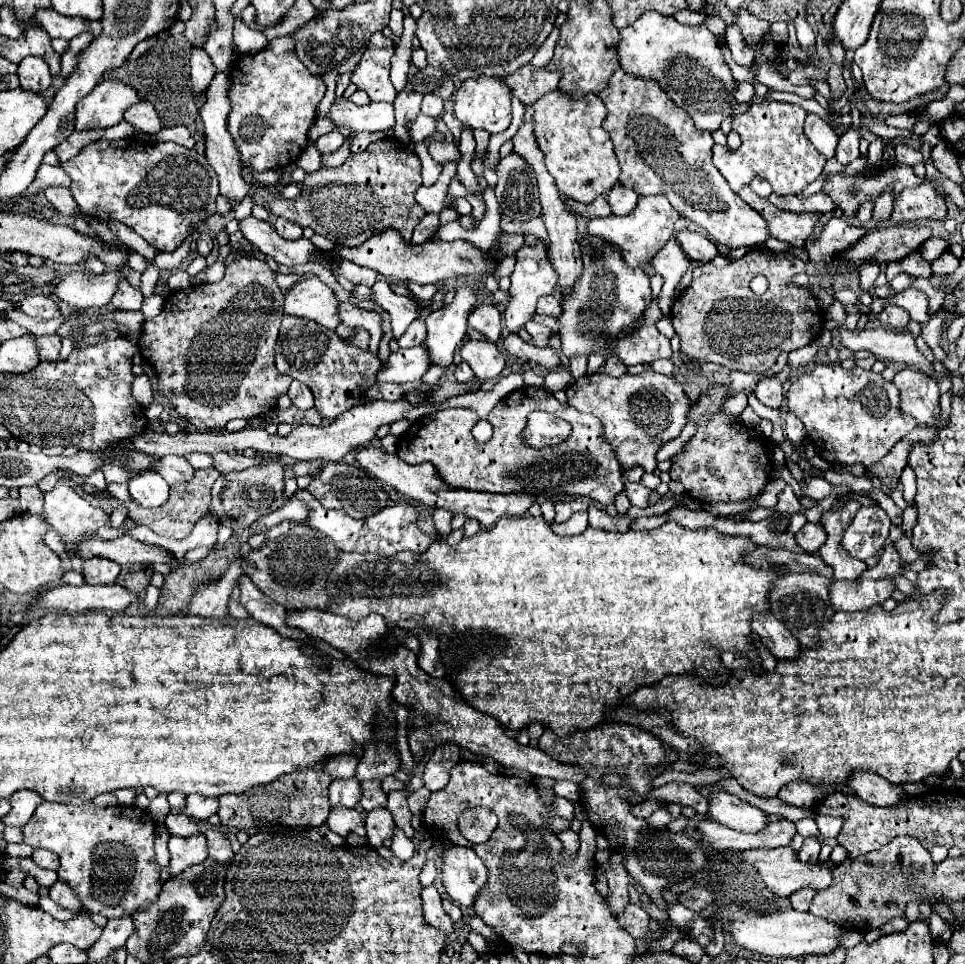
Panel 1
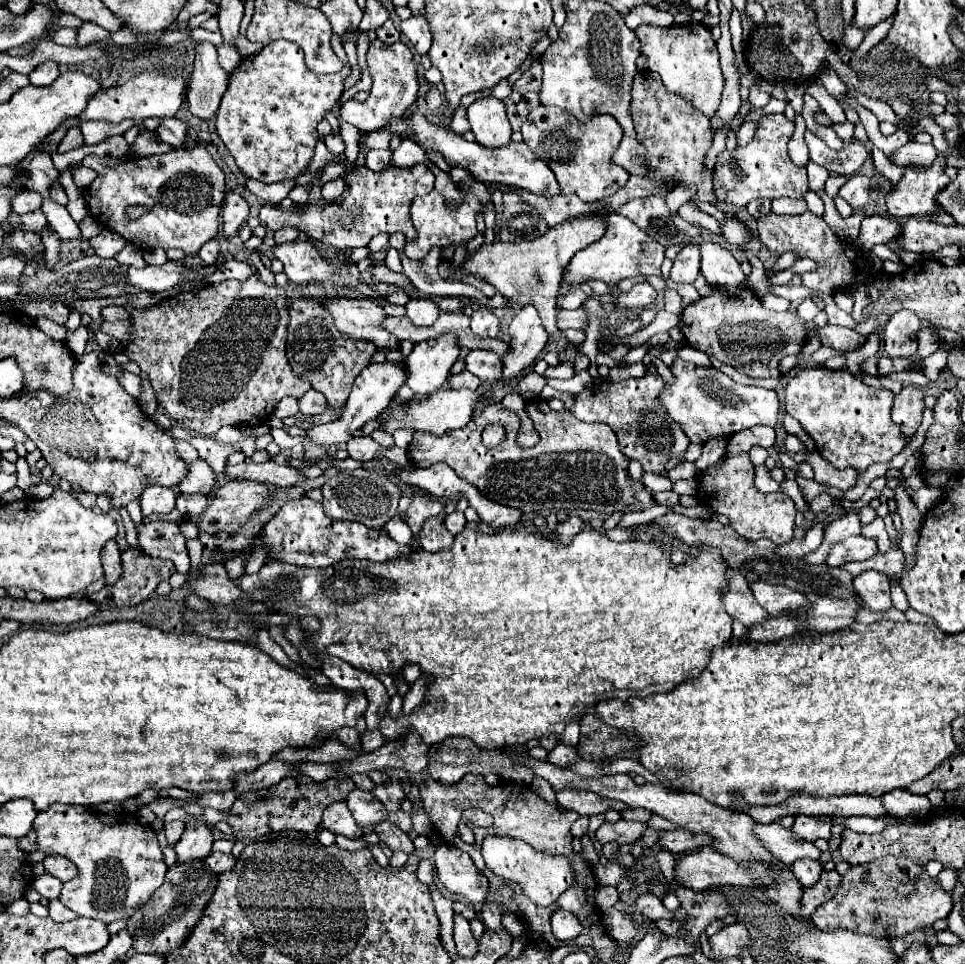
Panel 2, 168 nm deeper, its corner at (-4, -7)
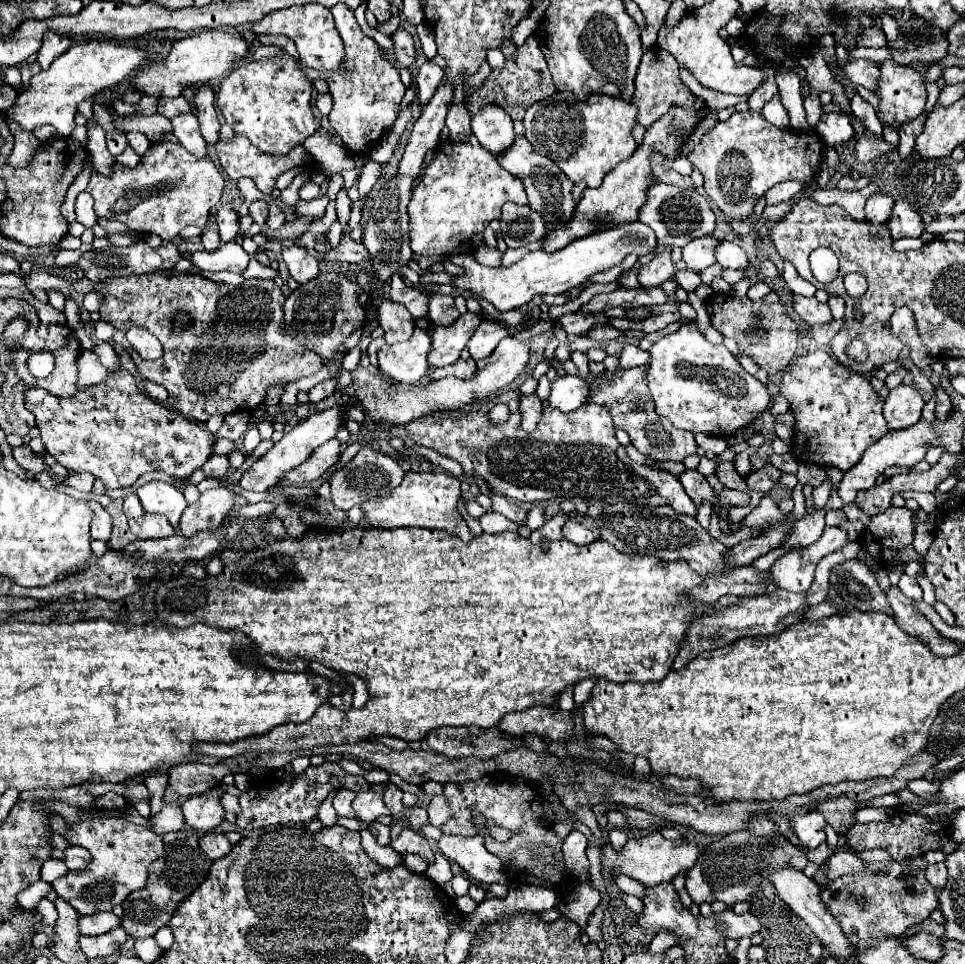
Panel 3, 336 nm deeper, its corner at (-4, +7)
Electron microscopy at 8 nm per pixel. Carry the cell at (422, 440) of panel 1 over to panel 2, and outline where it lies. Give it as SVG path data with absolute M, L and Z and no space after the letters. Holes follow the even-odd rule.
M533 399L531 403L527 403L525 409L527 409L529 417L535 421L535 429L539 431L539 437L541 437L541 441L531 449L517 445L519 417L513 411L493 403L493 405L483 407L483 411L477 411L475 419L471 419L471 423L467 423L467 427L463 427L463 429L447 431L443 435L413 435L413 441L407 447L409 457L417 467L429 467L439 461L447 463L461 479L473 483L487 499L507 505L507 507L515 507L523 513L551 511L551 509L571 509L571 511L573 509L593 509L593 511L611 515L615 511L621 511L621 513L643 511L655 503L653 493L647 491L647 487L643 483L637 483L629 477L629 471L627 471L629 459L619 451L615 431L609 425L579 421L579 419L575 419L575 415L571 411L565 411L565 409L553 411L545 399ZM493 423L501 423L507 431L507 437L501 445L487 449L481 443L481 431Z

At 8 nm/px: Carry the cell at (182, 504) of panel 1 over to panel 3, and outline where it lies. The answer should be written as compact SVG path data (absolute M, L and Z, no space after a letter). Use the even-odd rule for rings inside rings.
M143 513L137 519L129 519L129 527L137 539L163 539L175 535L175 529L167 517L161 517L157 513Z

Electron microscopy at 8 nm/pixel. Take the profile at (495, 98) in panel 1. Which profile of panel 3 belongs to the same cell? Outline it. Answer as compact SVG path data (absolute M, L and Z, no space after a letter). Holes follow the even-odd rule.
M487 103L487 107L481 107L479 113L471 115L471 131L495 157L503 153L513 143L513 123L511 117L507 117L505 109L499 109L499 105Z

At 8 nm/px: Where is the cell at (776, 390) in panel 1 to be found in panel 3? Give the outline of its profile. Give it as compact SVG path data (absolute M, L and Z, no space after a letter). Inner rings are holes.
M693 321L653 343L649 353L647 383L655 409L679 429L707 435L729 435L735 429L747 427L769 409L771 393L767 385L751 377L725 345L711 345L697 331Z

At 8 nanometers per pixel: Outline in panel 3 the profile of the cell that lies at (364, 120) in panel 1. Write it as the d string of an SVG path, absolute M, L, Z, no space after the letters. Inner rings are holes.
M515 137L511 149L507 149L507 153L501 153L497 157L497 161L503 169L507 169L511 175L515 175L523 181L527 197L529 197L529 207L533 211L537 211L539 215L543 215L543 219L549 225L571 219L573 207L575 207L575 201L571 197L573 183L563 175L563 171L559 171L559 167L549 157L545 157L541 153L535 153L533 145L525 137Z

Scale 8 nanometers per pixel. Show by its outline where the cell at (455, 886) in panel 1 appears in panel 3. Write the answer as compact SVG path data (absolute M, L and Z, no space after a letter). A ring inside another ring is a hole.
M443 835L437 843L441 855L449 861L455 861L477 885L491 883L507 883L507 875L503 875L501 861L489 853L483 845L483 837L453 837Z

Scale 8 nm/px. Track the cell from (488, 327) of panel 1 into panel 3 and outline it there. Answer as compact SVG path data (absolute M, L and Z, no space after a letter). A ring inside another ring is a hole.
M465 313L461 315L453 325L449 327L435 327L433 329L433 347L429 353L429 365L431 367L445 367L459 359L461 351L473 337L475 329L481 325L483 317L477 313Z

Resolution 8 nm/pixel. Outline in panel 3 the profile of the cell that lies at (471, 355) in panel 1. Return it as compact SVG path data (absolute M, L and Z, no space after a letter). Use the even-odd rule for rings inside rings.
M485 319L479 325L479 329L475 331L475 335L471 337L467 349L469 349L469 353L471 353L471 357L475 361L485 359L485 357L489 357L493 353L497 343L507 335L509 335L509 331L507 331L507 327L503 323L499 323L495 319Z

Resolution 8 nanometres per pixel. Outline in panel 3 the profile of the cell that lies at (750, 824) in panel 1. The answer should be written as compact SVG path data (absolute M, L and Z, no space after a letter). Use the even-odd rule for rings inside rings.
M817 811L789 817L789 825L805 849L817 849L825 841L825 819Z

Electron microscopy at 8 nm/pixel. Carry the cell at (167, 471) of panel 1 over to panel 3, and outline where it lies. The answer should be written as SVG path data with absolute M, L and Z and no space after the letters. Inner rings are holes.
M211 455L209 461L201 467L201 471L205 473L205 477L213 477L213 479L223 479L225 471L227 471L227 457L225 455Z

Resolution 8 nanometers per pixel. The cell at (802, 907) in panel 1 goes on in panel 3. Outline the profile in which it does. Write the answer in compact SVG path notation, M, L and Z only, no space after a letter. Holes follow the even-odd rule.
M843 851L843 853L833 853L827 863L825 863L825 881L831 883L841 875L847 873L857 873L865 867L865 863L861 859L855 857L853 851Z

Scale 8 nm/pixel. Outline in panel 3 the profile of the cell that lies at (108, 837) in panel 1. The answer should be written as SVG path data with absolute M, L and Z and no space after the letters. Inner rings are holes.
M113 815L83 819L75 825L69 825L65 839L71 845L85 847L93 857L93 861L87 865L87 873L85 869L69 871L67 875L59 877L53 887L59 897L63 897L71 907L77 909L79 915L111 911L111 907L121 905L129 893L143 889L149 877L147 867L163 853L163 841L157 833Z

